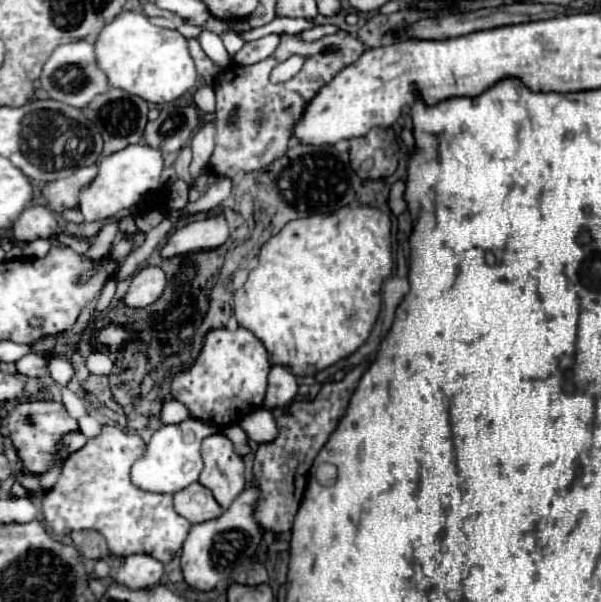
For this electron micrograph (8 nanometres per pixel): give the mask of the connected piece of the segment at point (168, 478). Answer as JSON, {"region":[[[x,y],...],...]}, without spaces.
{"region":[[[187,418],[179,424],[169,424],[161,426],[149,440],[145,454],[133,464],[131,468],[131,482],[133,486],[145,490],[145,492],[157,492],[157,494],[175,494],[193,482],[197,482],[201,470],[203,470],[203,460],[199,454],[201,440],[215,434],[215,426],[201,424],[199,420]]]}

